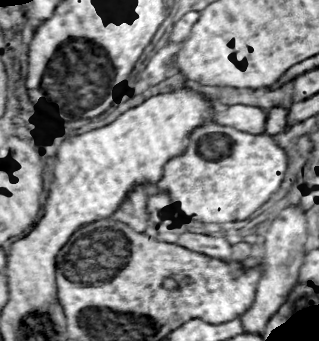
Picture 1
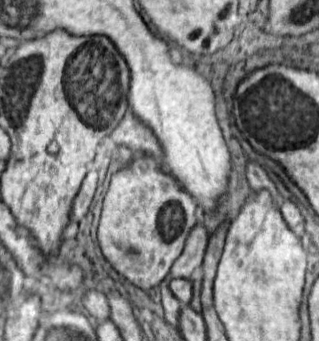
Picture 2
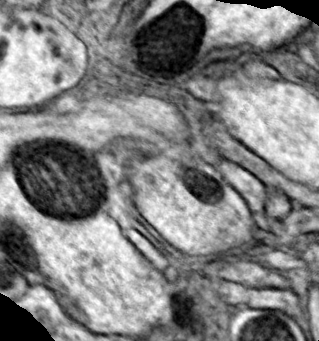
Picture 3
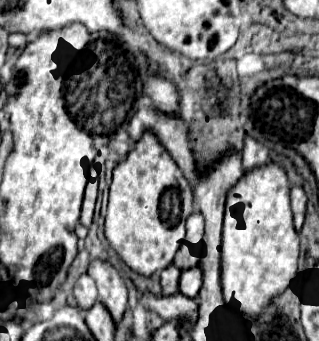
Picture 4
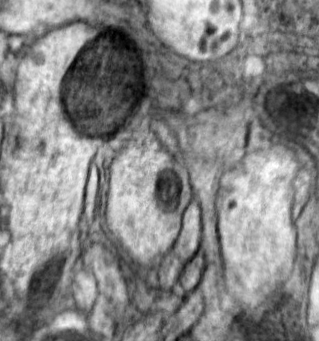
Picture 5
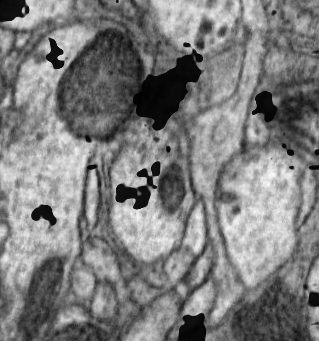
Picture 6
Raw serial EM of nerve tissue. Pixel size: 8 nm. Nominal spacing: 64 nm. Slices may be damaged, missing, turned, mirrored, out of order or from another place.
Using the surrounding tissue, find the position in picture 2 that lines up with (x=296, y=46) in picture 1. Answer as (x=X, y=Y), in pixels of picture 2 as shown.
(x=240, y=333)

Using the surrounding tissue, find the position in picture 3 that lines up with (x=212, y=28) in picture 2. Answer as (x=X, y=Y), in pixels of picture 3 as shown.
(x=62, y=59)

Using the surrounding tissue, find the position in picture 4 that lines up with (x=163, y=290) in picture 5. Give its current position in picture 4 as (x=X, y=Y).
(x=166, y=289)

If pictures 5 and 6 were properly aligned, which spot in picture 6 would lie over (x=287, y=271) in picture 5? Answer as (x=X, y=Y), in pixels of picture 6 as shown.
(x=285, y=269)

